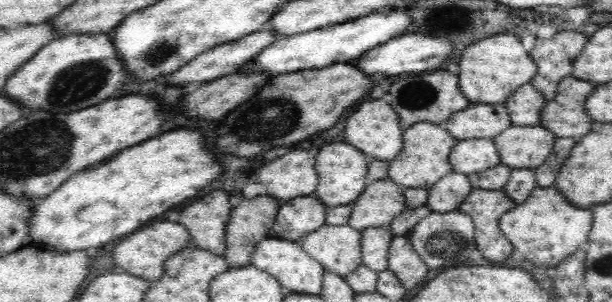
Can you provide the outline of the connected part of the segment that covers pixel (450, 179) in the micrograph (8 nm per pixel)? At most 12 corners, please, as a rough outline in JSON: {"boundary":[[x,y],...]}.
{"boundary":[[445,174],[429,189],[432,212],[458,210],[473,189],[467,174]]}

